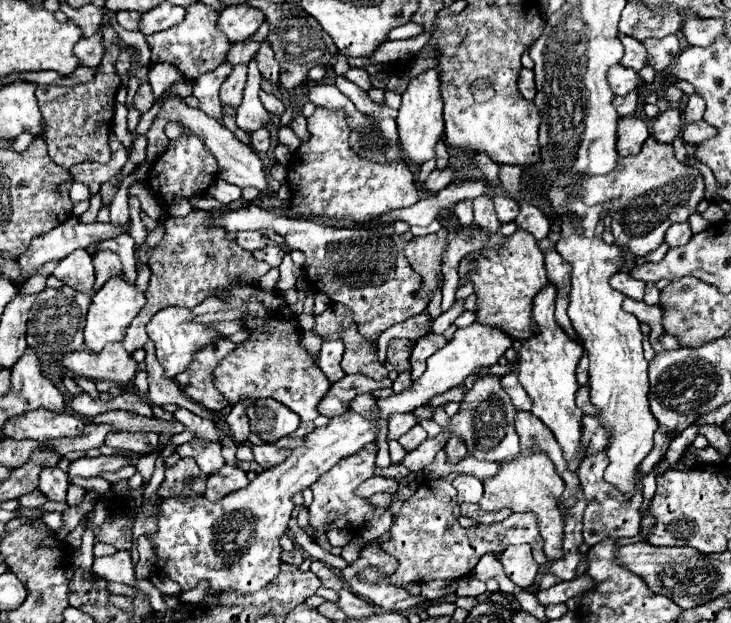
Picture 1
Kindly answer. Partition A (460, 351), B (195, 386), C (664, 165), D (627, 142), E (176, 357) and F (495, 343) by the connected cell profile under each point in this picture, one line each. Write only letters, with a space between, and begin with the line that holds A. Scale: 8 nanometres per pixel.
A F
B
C
D
E

